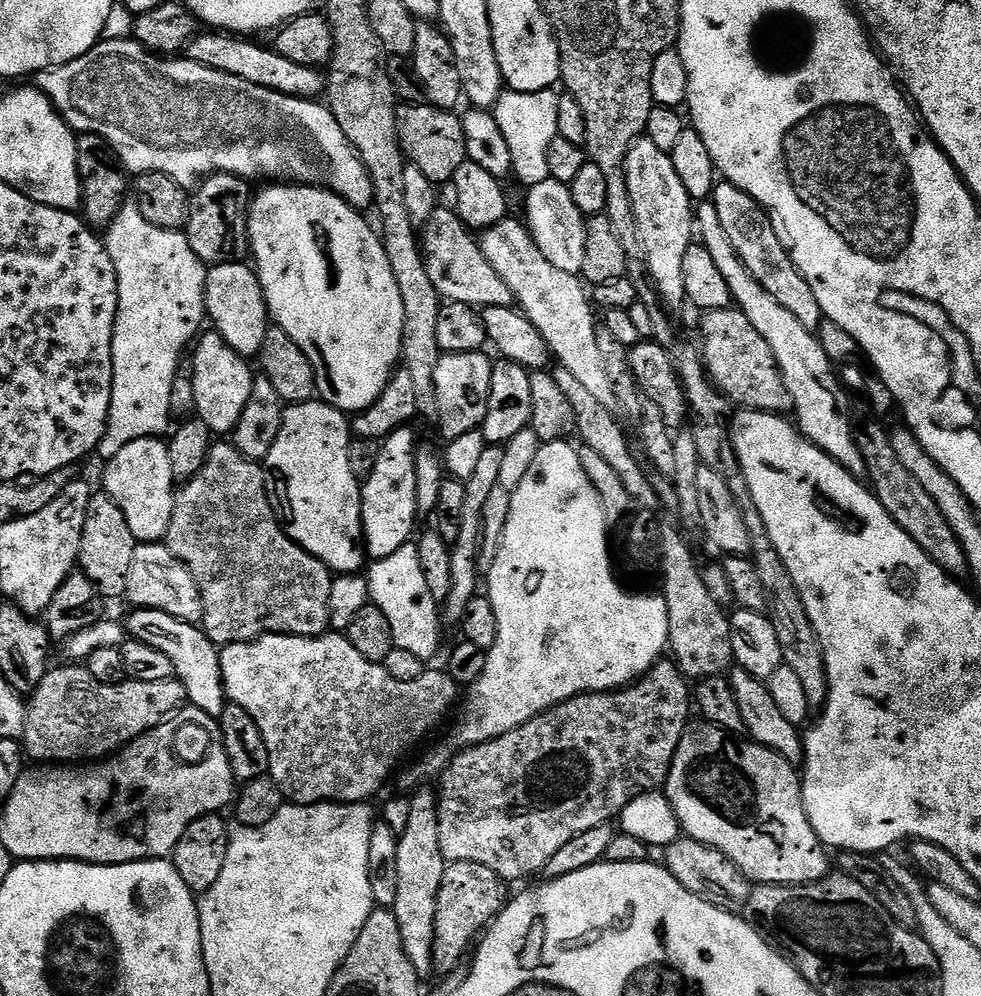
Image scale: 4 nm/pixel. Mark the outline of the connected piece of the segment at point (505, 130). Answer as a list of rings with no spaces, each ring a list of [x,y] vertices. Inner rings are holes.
[[[544,88],[540,92],[501,91],[496,99],[494,115],[498,122],[498,130],[502,130],[502,138],[506,138],[506,146],[510,146],[512,170],[515,179],[520,179],[524,186],[531,186],[549,179],[546,166],[546,150],[550,150],[550,142],[558,135],[558,102],[560,96],[552,88]]]

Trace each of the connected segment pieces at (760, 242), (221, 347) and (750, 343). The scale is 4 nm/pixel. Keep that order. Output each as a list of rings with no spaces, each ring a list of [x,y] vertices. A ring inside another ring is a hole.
[[[727,182],[717,183],[712,189],[710,202],[718,210],[718,222],[722,222],[722,230],[730,240],[730,246],[734,246],[738,258],[746,266],[748,273],[759,282],[762,290],[766,290],[766,294],[774,298],[778,306],[788,310],[804,328],[819,329],[822,313],[818,302],[810,286],[789,258],[784,245],[776,237],[776,230],[772,227],[771,220],[762,211],[760,203],[750,198],[750,194],[746,194],[738,186]]]
[[[215,330],[205,331],[195,341],[195,348],[196,353],[192,356],[192,372],[190,371],[196,403],[195,415],[213,434],[231,433],[246,402],[252,396],[254,372],[248,369],[249,361],[237,354],[230,346],[226,346],[223,338]]]
[[[733,306],[722,310],[710,310],[699,317],[700,344],[704,370],[712,381],[717,392],[729,405],[750,412],[775,412],[784,414],[792,407],[780,372],[776,369],[776,359],[766,346],[766,338],[750,326],[750,318]]]

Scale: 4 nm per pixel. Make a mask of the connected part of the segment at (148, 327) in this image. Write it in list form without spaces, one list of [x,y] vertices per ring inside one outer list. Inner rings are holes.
[[[131,202],[125,203],[108,225],[106,247],[116,271],[118,310],[112,331],[112,397],[108,407],[108,424],[104,427],[98,449],[98,456],[104,462],[112,460],[122,446],[138,438],[160,438],[165,435],[164,431],[169,431],[168,416],[173,415],[170,394],[181,371],[180,355],[188,343],[189,347],[197,339],[198,333],[205,327],[203,324],[206,324],[204,287],[208,277],[208,268],[194,254],[189,237],[183,231],[150,226]]]

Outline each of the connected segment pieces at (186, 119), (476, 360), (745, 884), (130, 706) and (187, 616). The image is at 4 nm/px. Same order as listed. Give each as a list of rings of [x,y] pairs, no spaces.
[[[128,38],[128,40],[108,39],[101,39],[100,43],[92,47],[86,54],[70,61],[69,64],[63,64],[61,68],[39,73],[38,88],[57,112],[66,118],[66,123],[73,133],[95,134],[102,137],[104,143],[112,149],[118,157],[119,163],[129,173],[157,172],[170,177],[174,183],[181,186],[189,186],[188,184],[194,183],[196,176],[204,178],[209,174],[239,176],[244,182],[264,180],[260,182],[307,184],[313,188],[327,189],[357,210],[364,210],[367,204],[369,207],[373,203],[372,179],[368,177],[368,172],[364,169],[364,164],[356,155],[356,151],[352,149],[352,144],[340,133],[340,127],[334,114],[323,103],[317,102],[315,99],[304,100],[301,96],[287,96],[281,92],[266,90],[262,86],[254,86],[254,82],[242,82],[242,78],[238,78],[234,74],[226,74],[222,70],[210,70],[210,66],[198,66],[198,62],[190,62],[186,58],[161,58],[159,55],[149,54],[141,44],[136,43],[132,38]]]
[[[483,351],[470,354],[444,354],[441,355],[438,366],[434,370],[434,382],[432,383],[432,396],[436,400],[436,420],[440,423],[440,432],[445,441],[454,438],[462,438],[462,434],[470,434],[477,431],[483,425],[486,418],[486,402],[490,394],[490,374],[493,361],[484,357]]]
[[[681,838],[663,849],[662,856],[664,867],[690,894],[702,898],[710,906],[721,908],[723,912],[740,914],[747,909],[753,885],[741,874],[740,868],[726,858],[726,854],[697,840]]]
[[[53,667],[42,678],[32,695],[27,697],[22,747],[32,762],[99,762],[125,748],[140,736],[145,736],[160,724],[169,723],[172,715],[186,704],[188,695],[179,678],[162,682],[138,682],[127,678],[114,684],[98,682],[87,667]]]
[[[163,542],[137,543],[134,558],[130,558],[130,570],[126,570],[124,596],[136,608],[158,610],[187,624],[199,625],[204,618],[202,598],[194,578]]]

